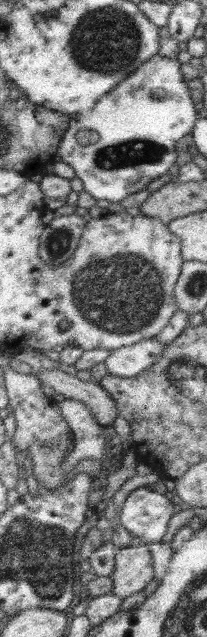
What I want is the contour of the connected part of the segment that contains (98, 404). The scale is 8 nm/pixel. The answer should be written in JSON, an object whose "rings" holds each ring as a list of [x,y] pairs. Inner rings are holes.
{"rings":[[[59,368],[42,369],[37,372],[45,385],[53,387],[69,399],[76,399],[88,405],[100,424],[107,426],[120,416],[118,401],[101,381],[84,381]]]}

